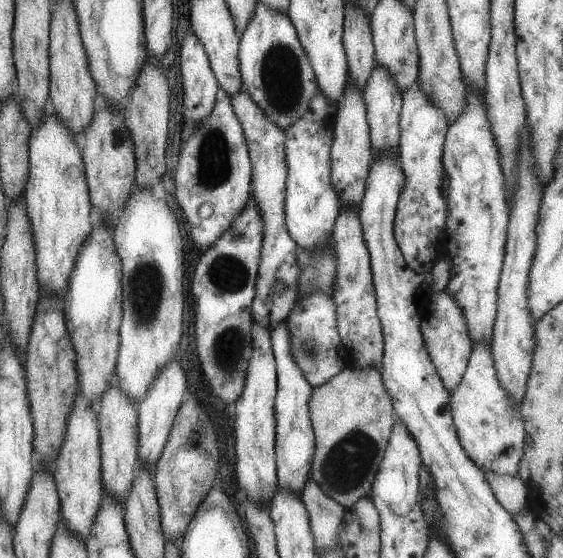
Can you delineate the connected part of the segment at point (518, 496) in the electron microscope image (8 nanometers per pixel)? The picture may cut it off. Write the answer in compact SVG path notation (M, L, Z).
M485 472L493 495L499 505L510 514L527 511L528 489L520 477L495 472Z

